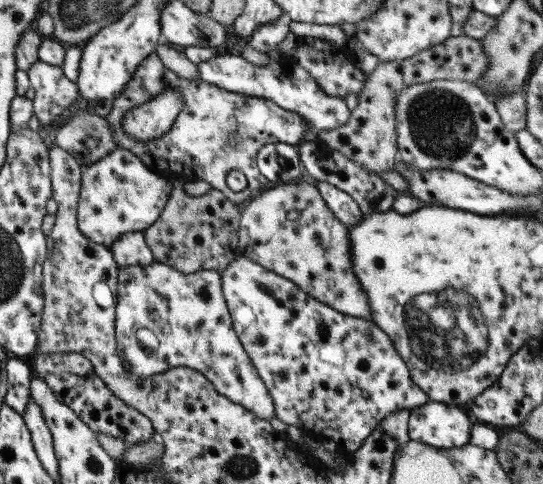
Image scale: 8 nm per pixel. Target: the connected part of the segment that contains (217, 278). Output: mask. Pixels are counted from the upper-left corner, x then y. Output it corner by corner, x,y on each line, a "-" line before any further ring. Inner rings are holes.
154,261
147,266
118,267
115,279
117,279
113,294
115,355
125,373
132,375
137,381
143,381
177,367
195,370
213,386
213,389
226,396
229,402
244,407
260,420
269,421
274,418
271,397
232,329
231,318
221,292
221,271
201,270
183,274
171,266
-
139,328
150,330
157,338
159,346
153,356
149,356
135,339
135,332

